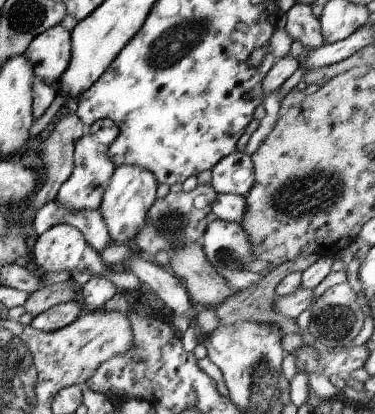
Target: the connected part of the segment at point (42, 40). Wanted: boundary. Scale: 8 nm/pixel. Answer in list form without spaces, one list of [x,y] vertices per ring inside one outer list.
[[[61,24],[49,27],[30,41],[22,57],[32,64],[36,78],[55,84],[68,65],[70,32]]]

